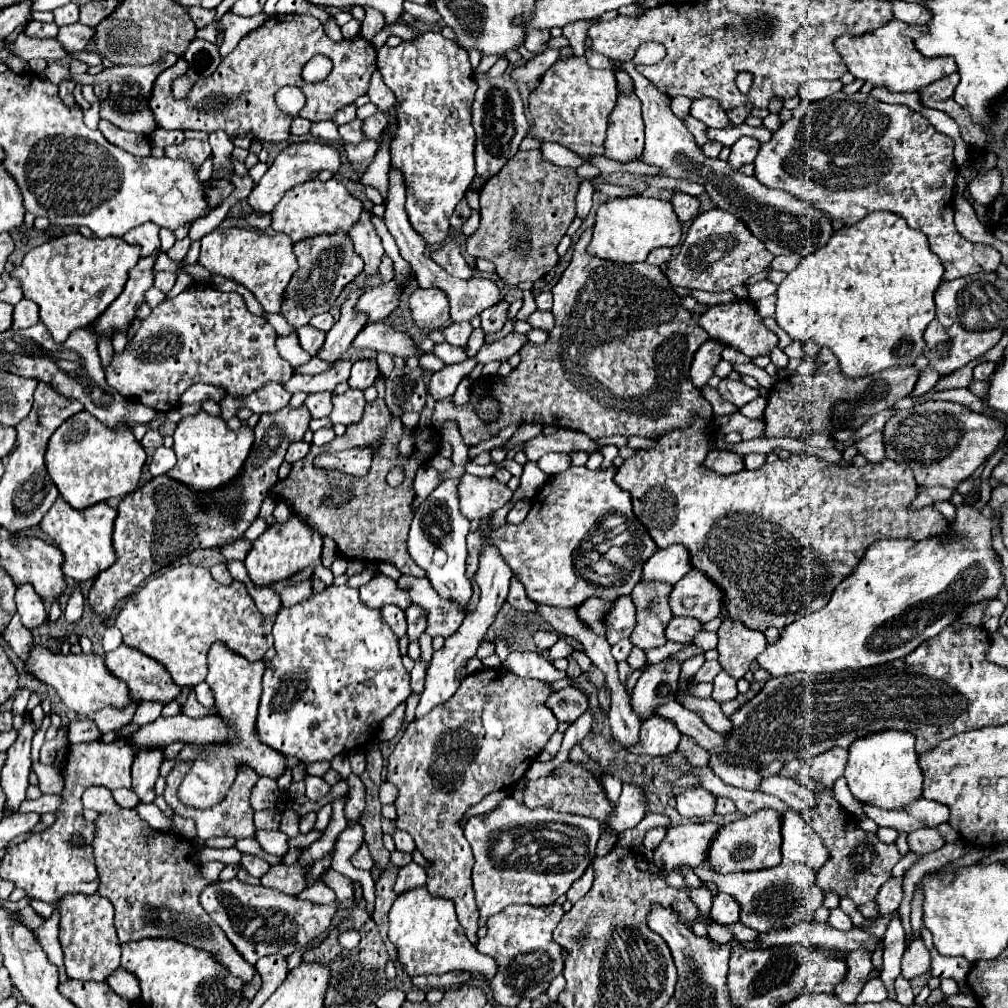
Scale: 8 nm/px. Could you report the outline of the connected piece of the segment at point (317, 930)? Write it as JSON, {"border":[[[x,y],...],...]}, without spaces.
{"border":[[[331,867],[326,869],[321,877],[327,879],[327,883],[335,883],[335,887],[337,887],[335,889],[336,900],[330,904],[314,904],[310,900],[300,900],[296,896],[288,896],[282,892],[242,884],[234,878],[230,882],[208,884],[200,892],[200,906],[224,930],[224,934],[236,946],[236,950],[250,964],[256,964],[256,960],[262,956],[268,956],[268,954],[288,956],[288,954],[308,946],[314,938],[318,938],[322,932],[328,930],[340,904],[353,897],[354,890],[349,878]]]}

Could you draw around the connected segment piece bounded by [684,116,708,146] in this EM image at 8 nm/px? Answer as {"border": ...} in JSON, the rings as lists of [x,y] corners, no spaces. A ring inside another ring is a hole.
{"border":[[[688,116],[688,118],[684,120],[684,124],[686,124],[686,128],[696,136],[696,142],[698,142],[700,146],[708,142],[708,138],[706,138],[706,124],[702,124],[700,120],[696,120],[696,118],[692,118],[692,116]]]}

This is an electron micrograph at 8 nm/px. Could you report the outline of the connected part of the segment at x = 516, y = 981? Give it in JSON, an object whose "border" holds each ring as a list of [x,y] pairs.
{"border":[[[560,904],[550,906],[506,906],[502,912],[488,918],[488,934],[480,938],[478,950],[494,956],[498,960],[498,976],[494,978],[492,992],[498,1004],[516,1006],[522,998],[536,998],[546,992],[550,982],[562,972],[564,962],[560,956],[560,946],[554,944],[552,932],[558,926],[564,910]]]}

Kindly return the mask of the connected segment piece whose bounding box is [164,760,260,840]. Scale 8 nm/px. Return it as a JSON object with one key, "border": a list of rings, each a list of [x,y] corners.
{"border":[[[186,760],[186,762],[176,762],[174,768],[170,770],[170,774],[166,776],[166,790],[164,790],[164,792],[166,792],[166,802],[170,804],[170,808],[172,808],[178,816],[192,818],[192,820],[196,822],[196,828],[198,828],[198,838],[202,838],[202,840],[218,838],[218,836],[232,836],[232,838],[236,838],[236,840],[240,840],[240,838],[256,838],[256,826],[254,826],[254,822],[252,822],[254,808],[250,806],[250,794],[252,794],[252,788],[254,788],[254,784],[258,782],[260,776],[258,776],[252,768],[240,766],[240,768],[238,768],[238,776],[236,776],[236,780],[234,780],[234,784],[232,784],[228,796],[226,796],[220,804],[216,804],[216,806],[212,806],[212,808],[196,810],[196,808],[186,808],[186,806],[178,800],[178,796],[176,796],[176,790],[178,790],[178,784],[180,784],[180,770],[192,768],[190,764],[192,764],[190,760]]]}

